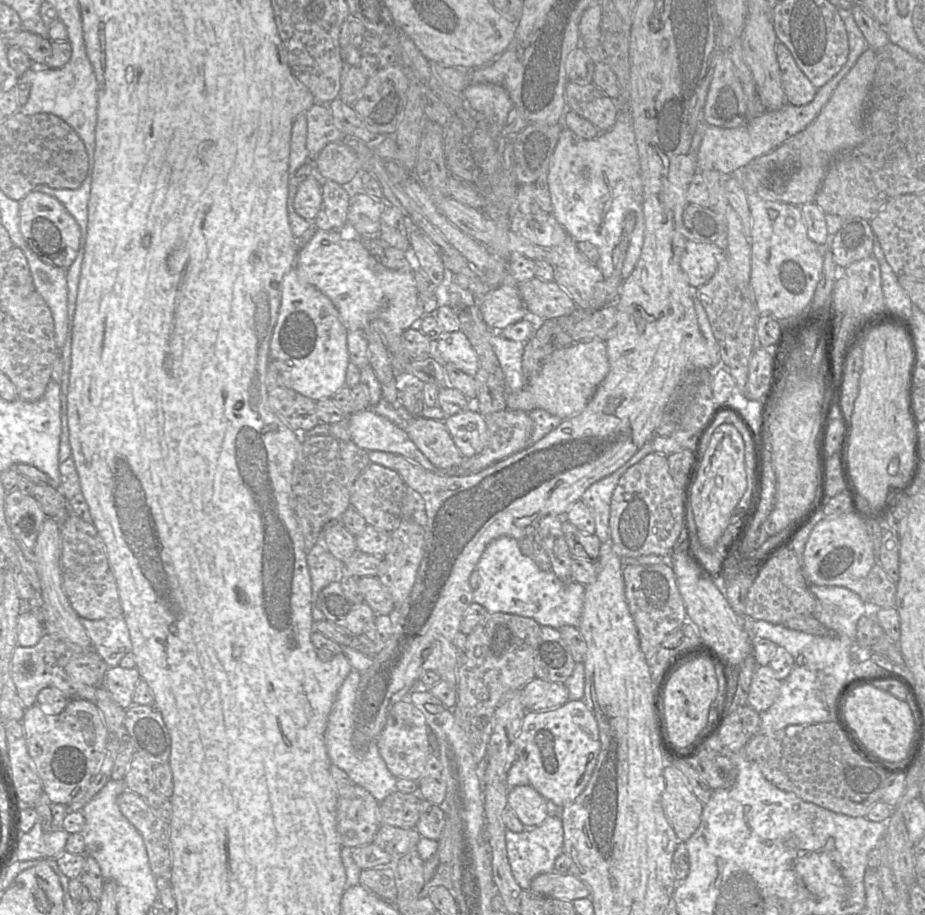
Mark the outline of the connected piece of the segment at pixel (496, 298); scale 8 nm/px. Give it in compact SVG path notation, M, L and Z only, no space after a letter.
M517 285L501 286L476 298L482 319L493 331L501 331L529 317Z

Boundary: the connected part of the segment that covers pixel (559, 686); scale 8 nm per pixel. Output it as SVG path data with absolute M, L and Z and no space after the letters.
M533 678L521 689L521 702L528 711L543 711L559 707L569 700L563 683Z

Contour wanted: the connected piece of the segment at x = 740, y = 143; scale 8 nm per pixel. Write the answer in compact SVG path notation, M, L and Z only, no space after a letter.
M837 7L837 9L844 22L849 43L847 62L839 73L831 78L821 88L818 88L814 99L806 105L795 106L785 102L785 104L779 109L766 111L764 114L748 119L746 123L735 128L722 128L713 125L705 125L703 139L697 158L699 171L717 170L732 175L748 165L755 158L771 152L792 136L803 131L817 117L821 109L831 98L840 81L851 70L860 55L869 48L869 44L857 27L850 10L841 7Z

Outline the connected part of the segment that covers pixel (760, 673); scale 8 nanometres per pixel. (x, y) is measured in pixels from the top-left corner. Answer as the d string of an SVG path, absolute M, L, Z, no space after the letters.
M759 666L753 673L747 705L759 713L767 710L776 700L781 689L780 681L769 666Z

